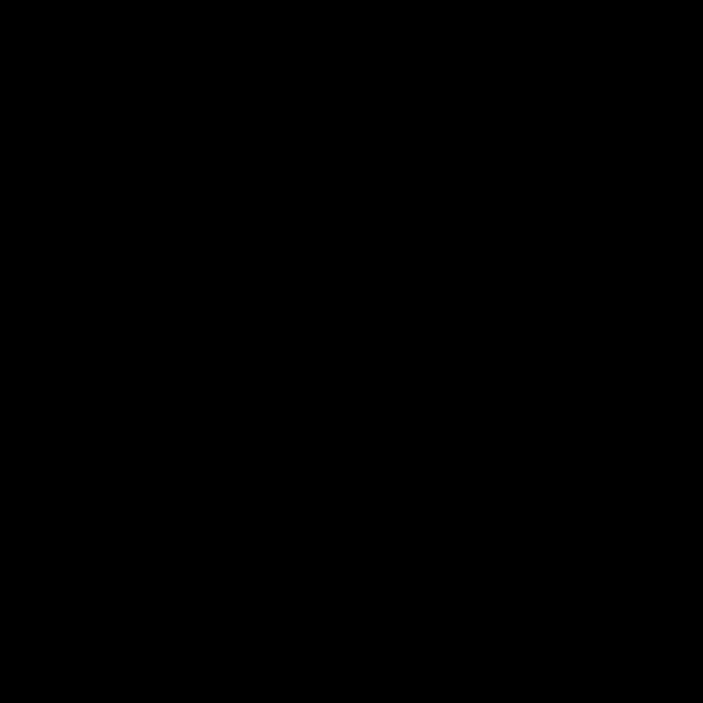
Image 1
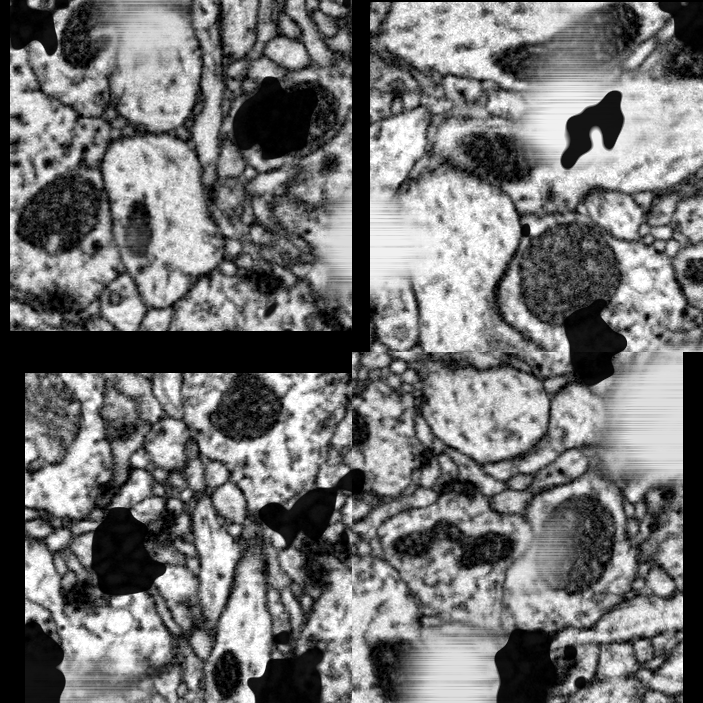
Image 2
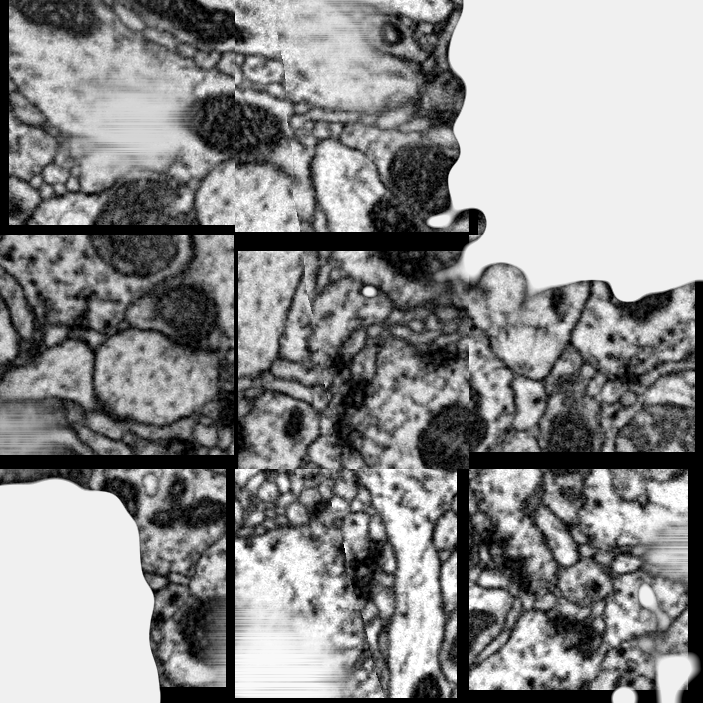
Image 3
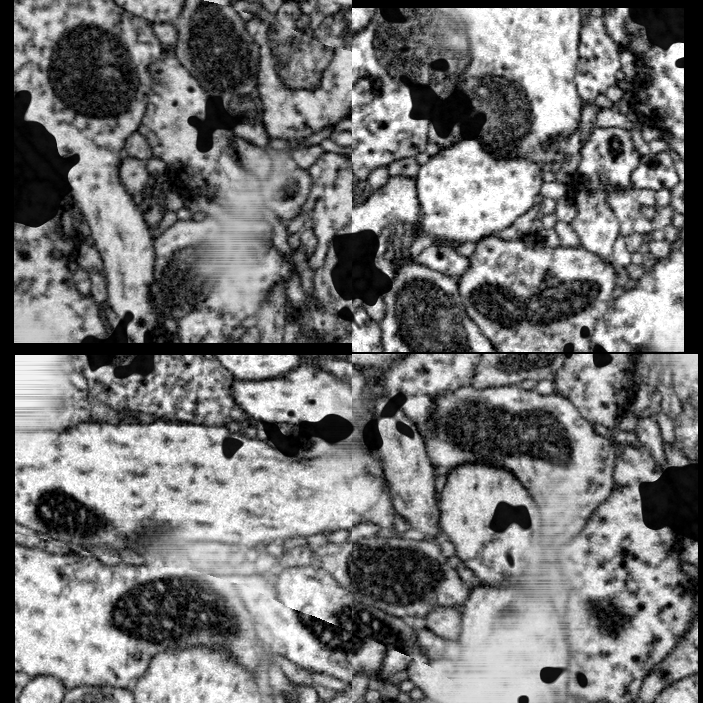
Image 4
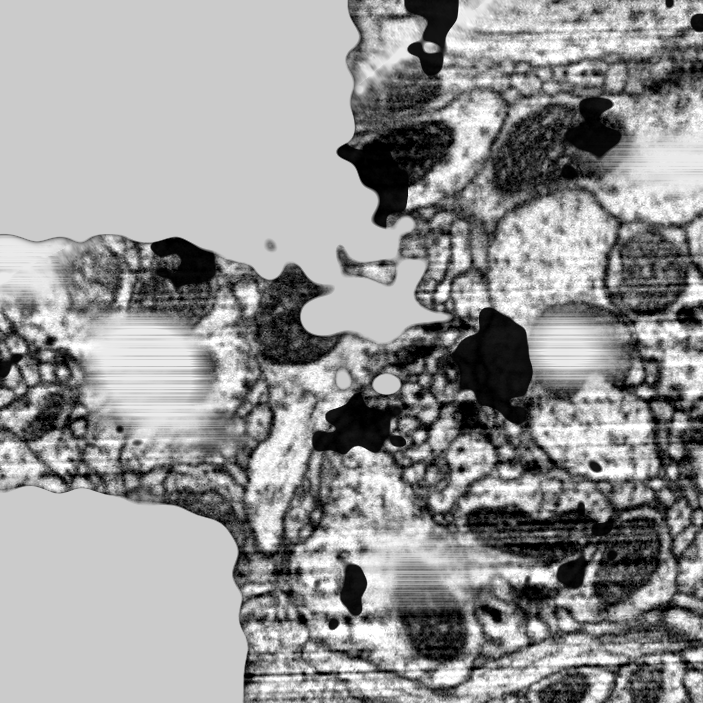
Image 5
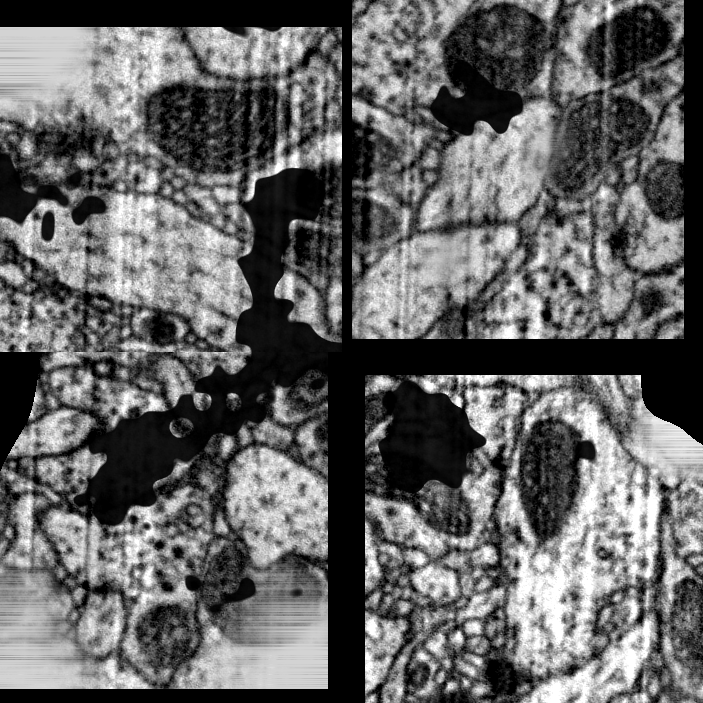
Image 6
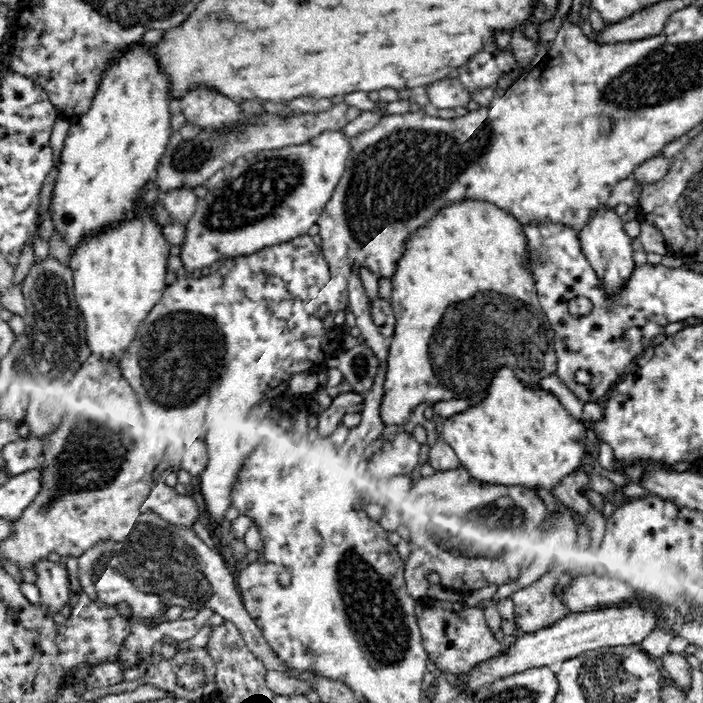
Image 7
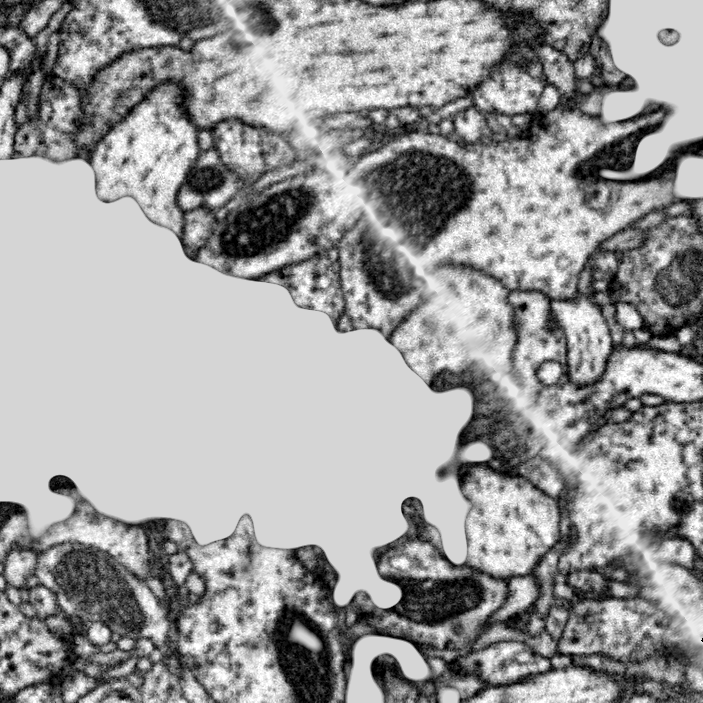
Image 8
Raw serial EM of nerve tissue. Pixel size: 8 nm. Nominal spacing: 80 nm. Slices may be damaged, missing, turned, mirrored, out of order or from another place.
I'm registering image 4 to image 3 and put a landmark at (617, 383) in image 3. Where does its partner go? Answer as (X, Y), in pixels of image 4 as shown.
(286, 4)

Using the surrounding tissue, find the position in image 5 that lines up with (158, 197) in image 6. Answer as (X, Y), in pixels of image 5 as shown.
(564, 63)

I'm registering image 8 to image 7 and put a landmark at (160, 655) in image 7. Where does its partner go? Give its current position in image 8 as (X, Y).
(89, 683)

